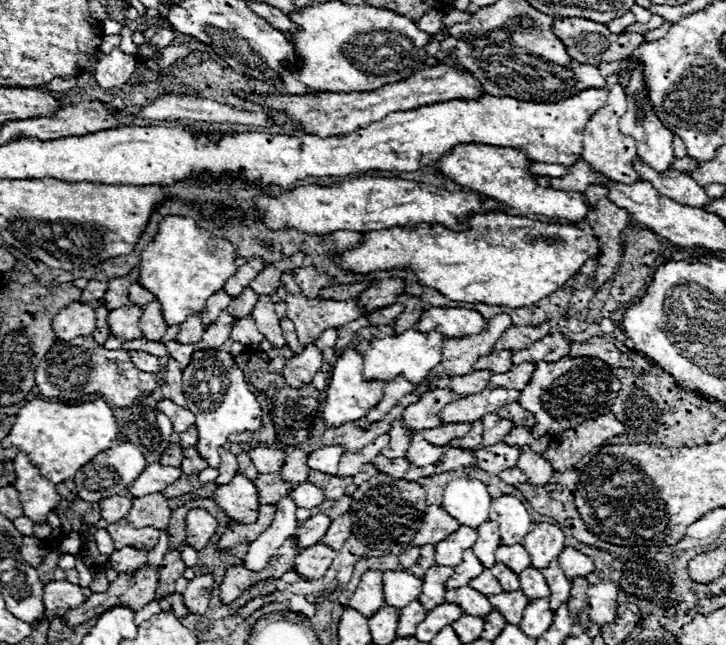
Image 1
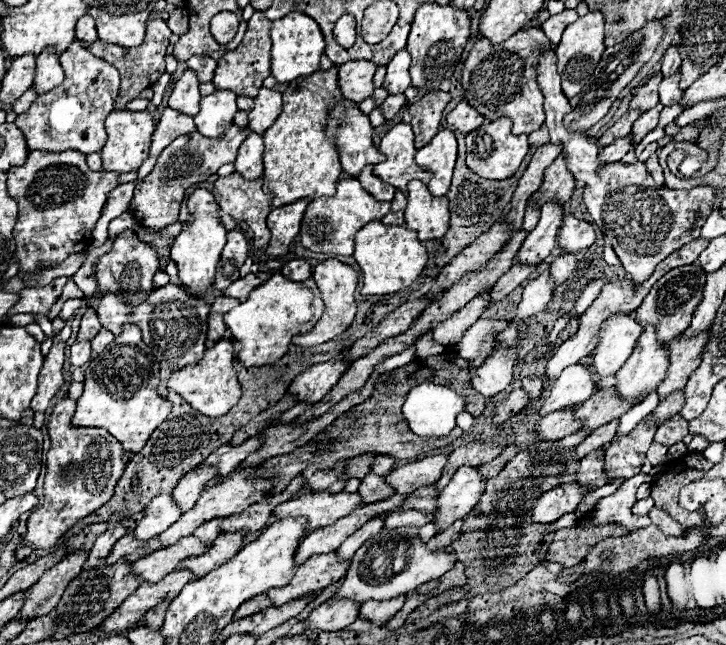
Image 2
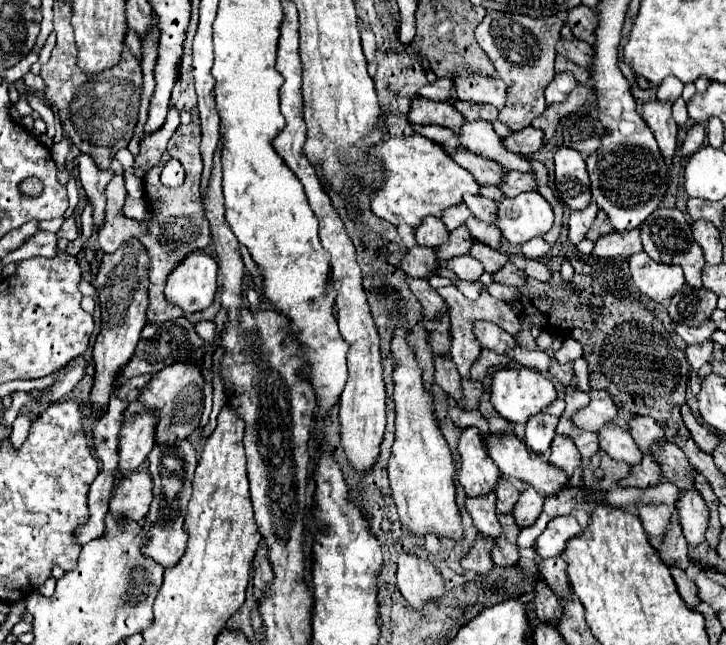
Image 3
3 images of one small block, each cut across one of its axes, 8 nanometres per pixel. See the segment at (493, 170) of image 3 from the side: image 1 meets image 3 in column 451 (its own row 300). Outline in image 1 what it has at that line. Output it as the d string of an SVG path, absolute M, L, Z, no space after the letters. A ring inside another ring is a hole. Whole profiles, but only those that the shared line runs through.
M154 300L150 304L146 304L142 308L142 318L140 318L140 330L142 330L142 336L150 342L158 342L164 334L166 334L166 322L164 322L164 316L162 316L162 310L160 310L160 302Z

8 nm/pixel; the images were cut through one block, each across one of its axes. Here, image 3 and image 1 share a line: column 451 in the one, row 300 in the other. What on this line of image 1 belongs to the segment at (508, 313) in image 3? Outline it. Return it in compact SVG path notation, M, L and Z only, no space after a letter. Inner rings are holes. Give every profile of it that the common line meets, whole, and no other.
M284 272L282 284L288 290L286 298L286 318L296 324L296 334L302 346L308 346L324 332L324 328L340 328L340 324L348 324L348 320L356 320L360 310L356 308L356 298L346 302L306 298L296 282L292 280L292 272Z

